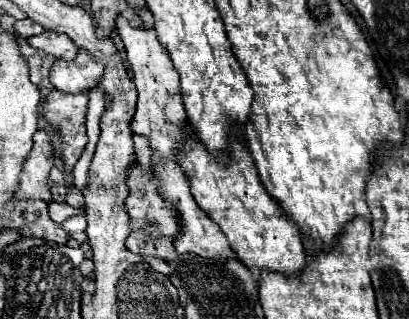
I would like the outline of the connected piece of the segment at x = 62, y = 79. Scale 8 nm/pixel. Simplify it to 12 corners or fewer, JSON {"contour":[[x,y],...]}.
{"contour":[[90,51],[58,59],[50,81],[66,93],[94,89],[104,67]]}

